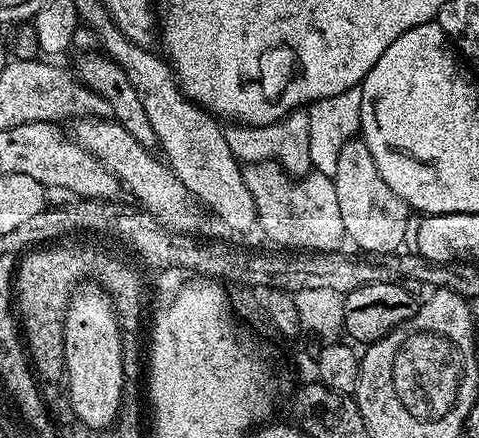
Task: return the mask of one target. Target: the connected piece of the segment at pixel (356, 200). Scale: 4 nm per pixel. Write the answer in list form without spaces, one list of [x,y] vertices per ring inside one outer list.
[[[356,137],[343,145],[343,149],[339,151],[339,161],[336,162],[335,169],[336,172],[331,175],[331,178],[335,185],[339,214],[343,219],[343,229],[348,242],[353,242],[355,245],[353,247],[362,252],[387,254],[400,252],[405,247],[405,234],[411,218],[411,209],[399,197],[399,193],[395,193],[395,189],[391,189],[387,181],[383,181],[379,169],[375,169],[375,157],[371,157],[371,149],[367,149],[364,139]]]

